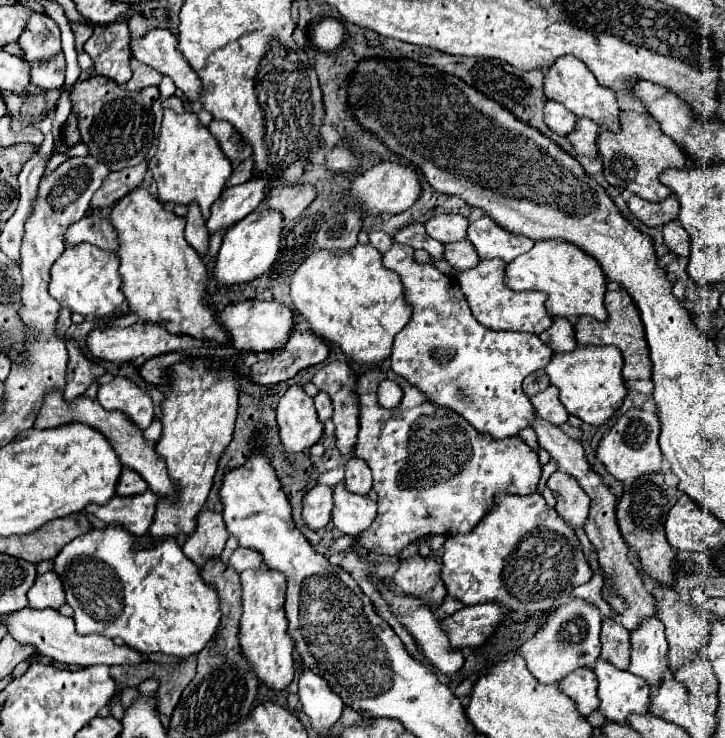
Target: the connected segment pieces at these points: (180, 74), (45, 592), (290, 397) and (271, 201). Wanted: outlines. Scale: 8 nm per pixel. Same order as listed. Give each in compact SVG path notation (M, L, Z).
M150 28L148 34L142 40L132 38L132 54L152 66L154 70L162 72L164 76L170 76L178 90L184 92L184 96L192 102L200 98L202 84L198 74L190 68L190 64L184 60L184 56L176 48L178 40L170 30Z
M54 572L38 574L36 582L28 590L28 602L32 608L58 608L64 600L62 580Z
M300 386L288 388L288 392L280 398L276 420L286 452L304 452L312 448L324 434L312 398Z
M296 184L296 186L280 186L272 188L264 200L268 208L282 212L284 222L294 220L304 208L312 204L316 198L316 188L312 184Z

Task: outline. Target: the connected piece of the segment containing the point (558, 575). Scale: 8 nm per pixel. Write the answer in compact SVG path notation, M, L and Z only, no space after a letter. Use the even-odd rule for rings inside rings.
M538 492L528 496L496 494L492 510L472 532L446 538L442 564L448 594L466 606L502 602L510 610L522 608L528 614L560 606L562 600L572 598L576 586L592 578L574 528L554 508L548 508Z

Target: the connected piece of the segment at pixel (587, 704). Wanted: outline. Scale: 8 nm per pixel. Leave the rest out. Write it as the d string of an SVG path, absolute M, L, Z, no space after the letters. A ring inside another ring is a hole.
M590 668L574 670L572 674L568 674L568 678L564 678L564 682L560 682L560 690L566 692L576 702L578 710L584 716L590 716L600 706L596 688L598 688L598 680Z

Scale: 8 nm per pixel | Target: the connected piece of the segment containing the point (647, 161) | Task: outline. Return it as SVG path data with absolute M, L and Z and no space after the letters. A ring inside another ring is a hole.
M620 112L620 122L622 132L612 134L610 130L606 130L598 136L598 150L608 184L628 190L644 200L662 202L666 196L670 196L670 188L660 182L660 174L666 168L686 168L688 160L684 152L676 146L676 142L672 142L672 138L668 138L660 130L660 124L650 114Z

